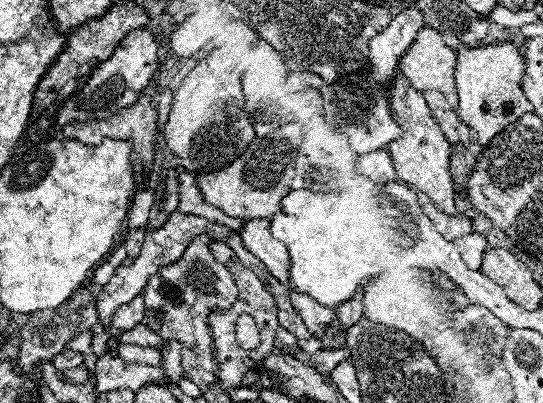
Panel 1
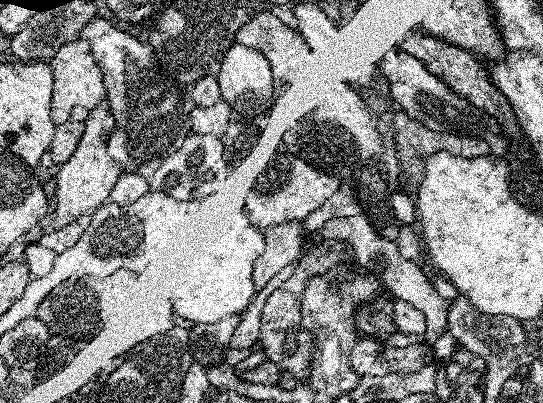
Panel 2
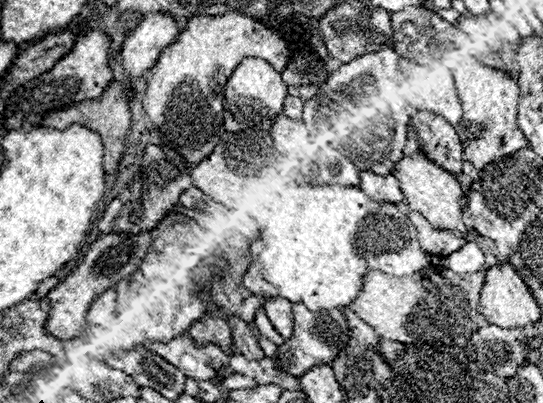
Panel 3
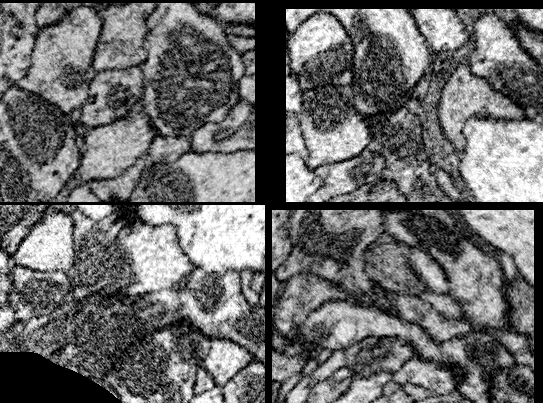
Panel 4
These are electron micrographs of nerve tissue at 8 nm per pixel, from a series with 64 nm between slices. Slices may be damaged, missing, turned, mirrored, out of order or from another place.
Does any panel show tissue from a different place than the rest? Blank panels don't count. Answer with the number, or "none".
none

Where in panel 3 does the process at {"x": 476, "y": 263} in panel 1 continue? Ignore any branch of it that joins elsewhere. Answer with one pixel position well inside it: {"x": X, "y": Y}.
{"x": 472, "y": 259}

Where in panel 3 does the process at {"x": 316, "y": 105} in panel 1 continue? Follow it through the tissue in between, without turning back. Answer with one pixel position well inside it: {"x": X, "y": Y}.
{"x": 289, "y": 135}

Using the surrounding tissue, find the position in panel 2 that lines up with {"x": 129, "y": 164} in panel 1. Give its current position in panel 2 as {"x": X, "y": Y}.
{"x": 420, "y": 174}

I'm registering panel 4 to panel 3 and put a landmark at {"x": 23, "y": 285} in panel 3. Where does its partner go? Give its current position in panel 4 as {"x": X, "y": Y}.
{"x": 521, "y": 256}

